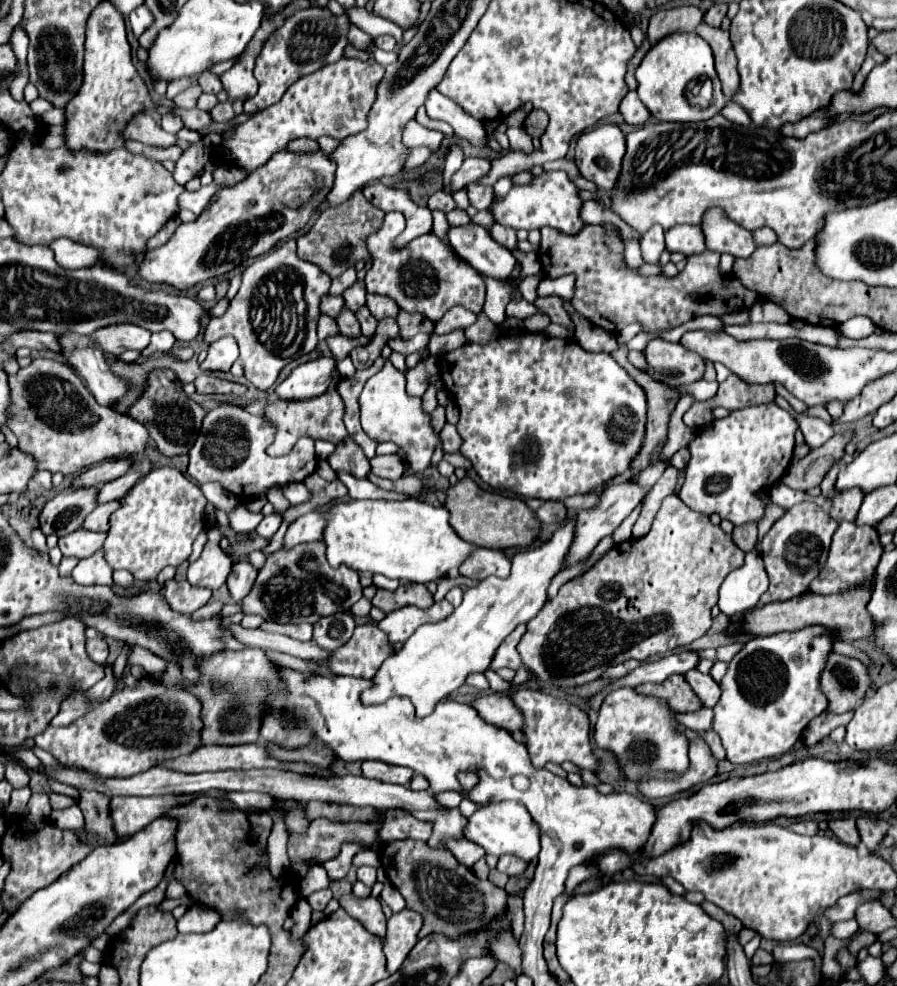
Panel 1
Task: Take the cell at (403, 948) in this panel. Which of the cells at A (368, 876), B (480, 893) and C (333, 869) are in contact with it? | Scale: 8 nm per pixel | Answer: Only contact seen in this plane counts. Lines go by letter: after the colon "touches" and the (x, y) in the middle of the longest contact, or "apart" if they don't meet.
A: apart
B: touches (421, 918)
C: apart

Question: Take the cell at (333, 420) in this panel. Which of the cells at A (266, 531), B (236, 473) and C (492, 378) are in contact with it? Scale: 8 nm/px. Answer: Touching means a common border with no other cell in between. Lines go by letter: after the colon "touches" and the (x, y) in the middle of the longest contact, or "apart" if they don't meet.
A: apart
B: touches (275, 435)
C: apart

